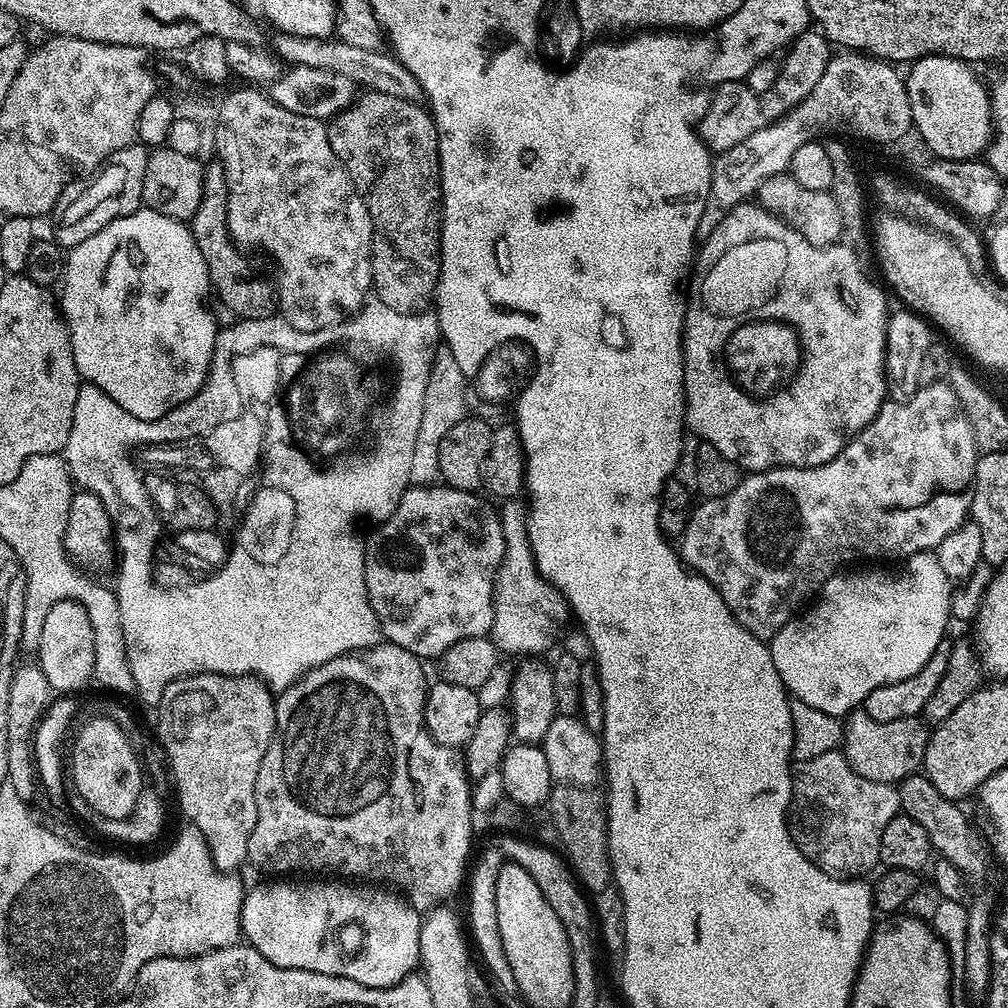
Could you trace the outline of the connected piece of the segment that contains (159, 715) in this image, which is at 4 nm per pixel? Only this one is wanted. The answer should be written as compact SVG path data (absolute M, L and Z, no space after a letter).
M197 672L194 676L183 676L166 686L160 695L160 702L155 709L156 732L160 735L160 744L168 755L168 764L172 767L172 780L176 783L176 796L180 799L180 808L189 825L204 833L204 840L208 843L208 853L212 855L214 866L220 872L229 874L237 871L240 863L248 860L248 843L250 834L254 830L256 821L256 799L254 798L254 782L258 778L258 766L262 766L262 758L266 758L266 750L272 741L276 729L276 702L267 684L248 676L218 676L213 672Z

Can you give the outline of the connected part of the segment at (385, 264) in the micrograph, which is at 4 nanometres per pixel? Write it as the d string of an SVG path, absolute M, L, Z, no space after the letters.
M364 90L326 124L330 146L348 171L357 194L366 202L372 219L372 288L375 299L390 306L390 310L398 310L398 314L425 311L437 295L436 283L440 277L442 201L438 137L431 111L420 106L417 101Z

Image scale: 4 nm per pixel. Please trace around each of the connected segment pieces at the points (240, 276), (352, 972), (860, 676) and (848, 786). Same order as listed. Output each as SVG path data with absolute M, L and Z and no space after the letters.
M212 158L204 164L204 185L198 210L190 221L192 240L198 246L200 257L208 267L208 282L211 291L240 320L266 318L274 312L274 284L271 279L256 273L256 268L247 260L245 253L232 241L228 232L228 187L224 166Z
M332 878L313 880L313 884L260 884L247 889L240 911L240 931L262 958L274 962L274 966L350 978L371 988L389 988L417 971L422 916L403 895L380 886L361 886Z
M919 552L914 556L909 556L907 560L899 565L897 572L852 572L856 570L840 570L836 575L831 576L824 587L818 593L815 601L816 608L809 607L803 614L797 615L788 621L778 634L772 637L770 647L774 666L782 678L784 687L795 699L806 702L806 706L814 706L814 710L822 710L822 714L830 714L837 718L844 718L853 710L859 709L864 703L864 699L874 690L878 690L887 684L899 684L902 680L908 680L912 676L919 676L929 667L928 659L936 652L936 647L940 644L940 639L944 636L944 631L948 628L948 615L952 612L952 588L953 581L946 578L942 571L942 562L932 552Z
M843 751L818 754L818 758L801 760L792 774L792 806L788 814L788 829L802 854L814 862L817 872L829 872L840 878L860 878L880 864L882 830L895 816L901 815L901 793L891 784L870 782L850 766Z

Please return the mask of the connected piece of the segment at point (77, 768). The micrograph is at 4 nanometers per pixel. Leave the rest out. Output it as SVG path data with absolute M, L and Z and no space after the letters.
M95 718L96 720L92 720L88 725L85 726L84 729L81 730L80 733L76 736L76 745L72 748L72 778L70 774L70 784L76 787L76 792L81 796L82 799L85 800L89 805L87 806L91 811L97 812L98 814L102 814L106 818L118 818L119 820L124 820L129 816L130 813L134 810L134 806L138 802L138 798L140 797L141 792L145 791L146 784L144 784L144 776L140 773L140 759L141 757L137 755L137 753L130 750L129 742L122 734L122 732L113 725L112 721L107 718Z

